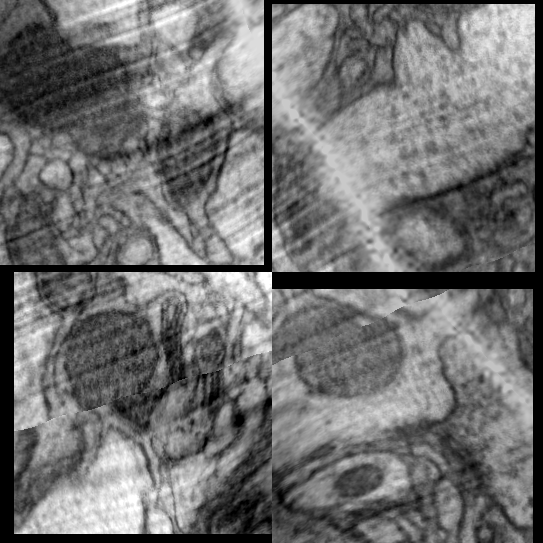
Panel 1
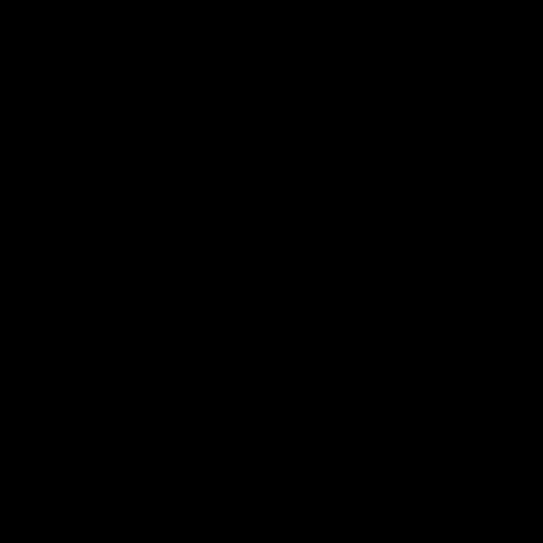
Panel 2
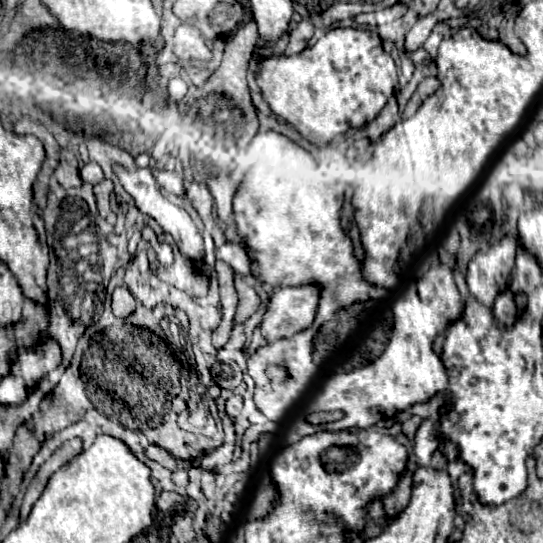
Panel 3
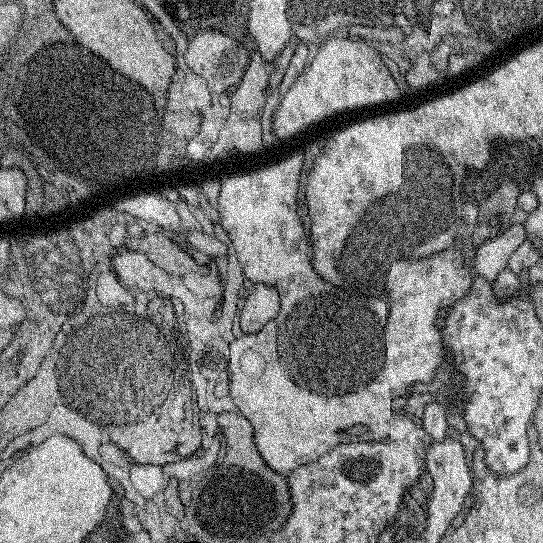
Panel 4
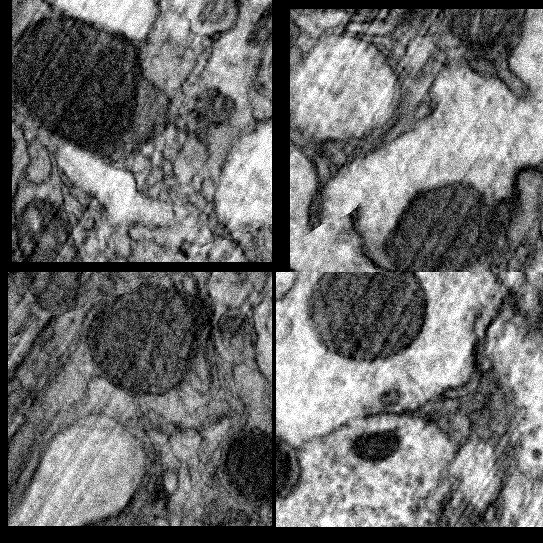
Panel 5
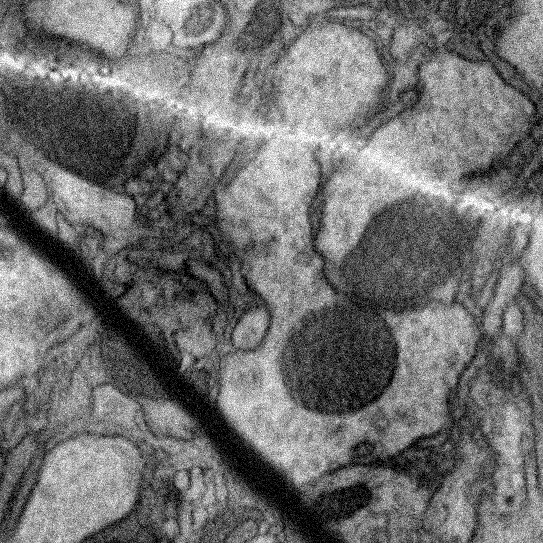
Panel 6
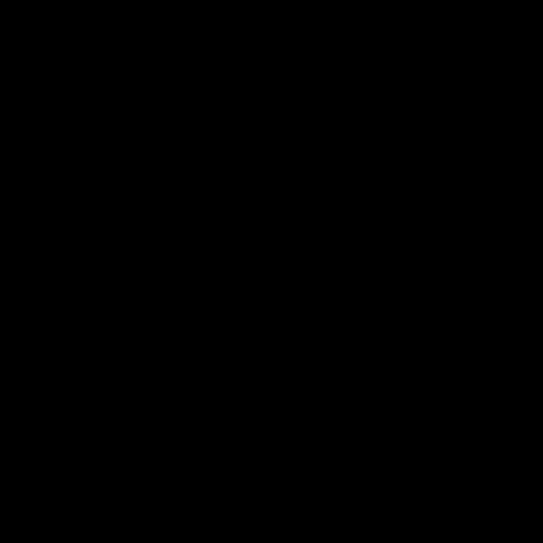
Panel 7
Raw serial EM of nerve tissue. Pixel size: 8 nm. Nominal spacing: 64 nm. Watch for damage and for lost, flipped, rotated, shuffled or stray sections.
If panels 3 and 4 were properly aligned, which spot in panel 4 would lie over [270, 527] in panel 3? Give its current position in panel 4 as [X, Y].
[291, 542]

